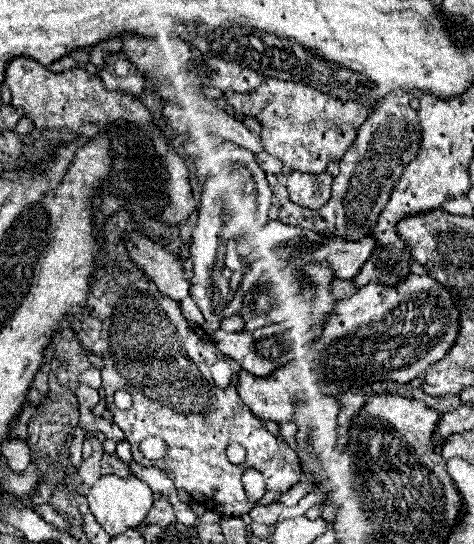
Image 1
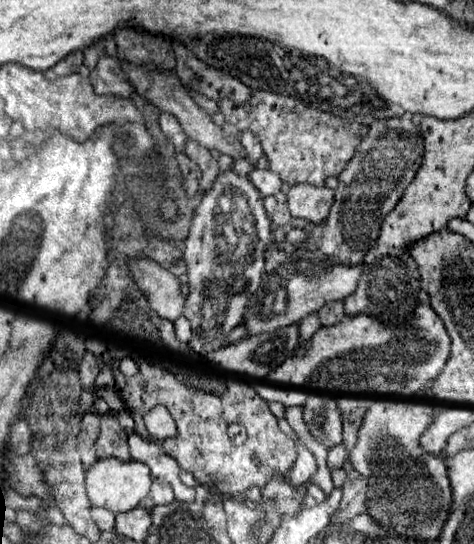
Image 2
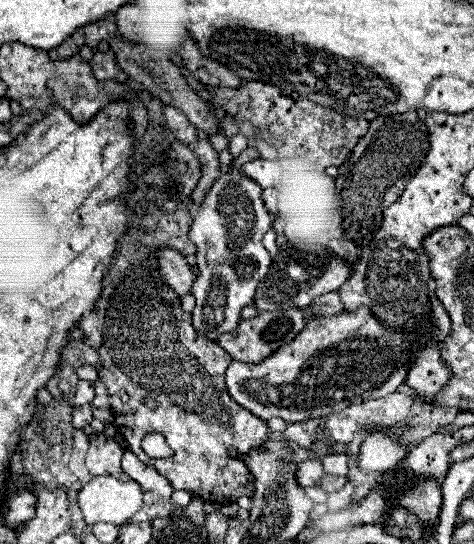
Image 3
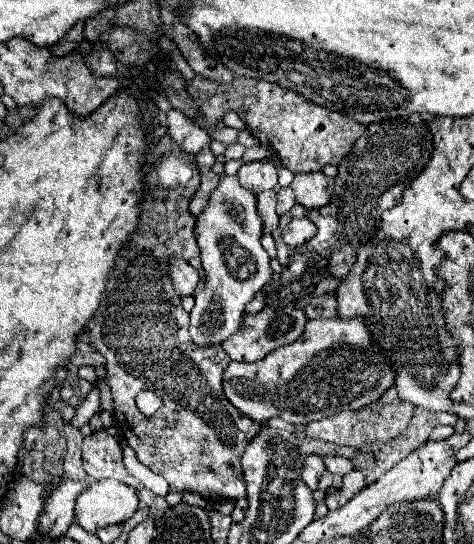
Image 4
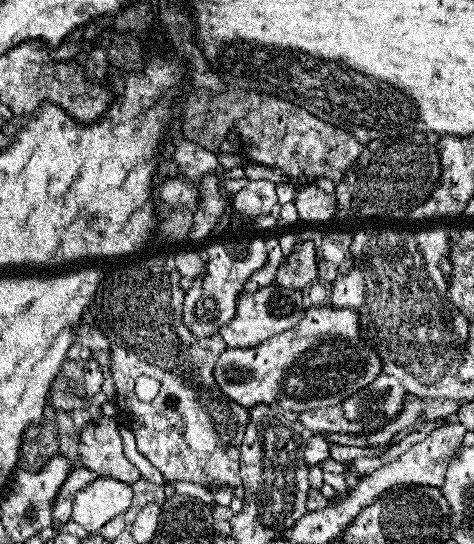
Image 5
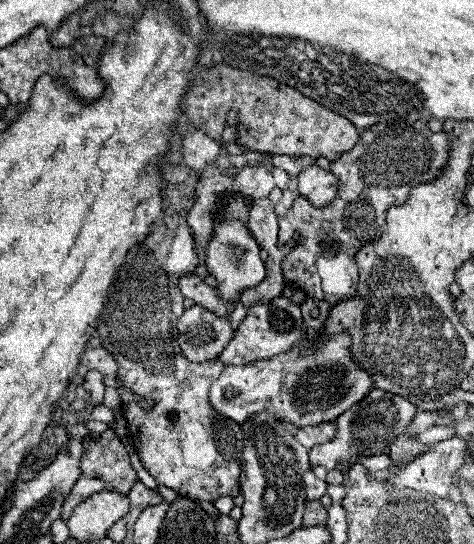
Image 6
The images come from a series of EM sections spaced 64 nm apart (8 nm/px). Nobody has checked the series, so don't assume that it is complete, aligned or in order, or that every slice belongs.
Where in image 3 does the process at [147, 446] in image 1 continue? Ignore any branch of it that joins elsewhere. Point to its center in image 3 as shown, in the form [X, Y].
[154, 445]

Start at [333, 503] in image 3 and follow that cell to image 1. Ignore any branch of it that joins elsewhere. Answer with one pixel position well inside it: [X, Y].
[293, 538]

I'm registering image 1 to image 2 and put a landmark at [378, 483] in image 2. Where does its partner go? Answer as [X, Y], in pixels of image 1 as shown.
[374, 484]

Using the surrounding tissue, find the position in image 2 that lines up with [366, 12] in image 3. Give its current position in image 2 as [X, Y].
[365, 18]

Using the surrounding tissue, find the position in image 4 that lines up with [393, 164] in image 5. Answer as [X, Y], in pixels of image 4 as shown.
[392, 145]

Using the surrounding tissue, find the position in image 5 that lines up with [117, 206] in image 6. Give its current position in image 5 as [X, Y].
[118, 228]

